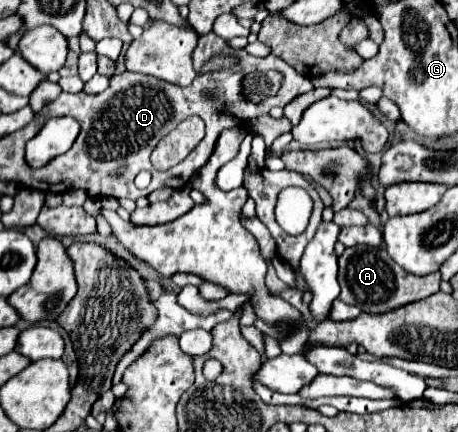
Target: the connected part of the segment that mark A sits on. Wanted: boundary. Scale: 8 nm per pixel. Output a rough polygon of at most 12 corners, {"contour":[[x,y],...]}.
{"contour":[[345,248],[341,300],[387,312],[439,292],[383,248]]}

